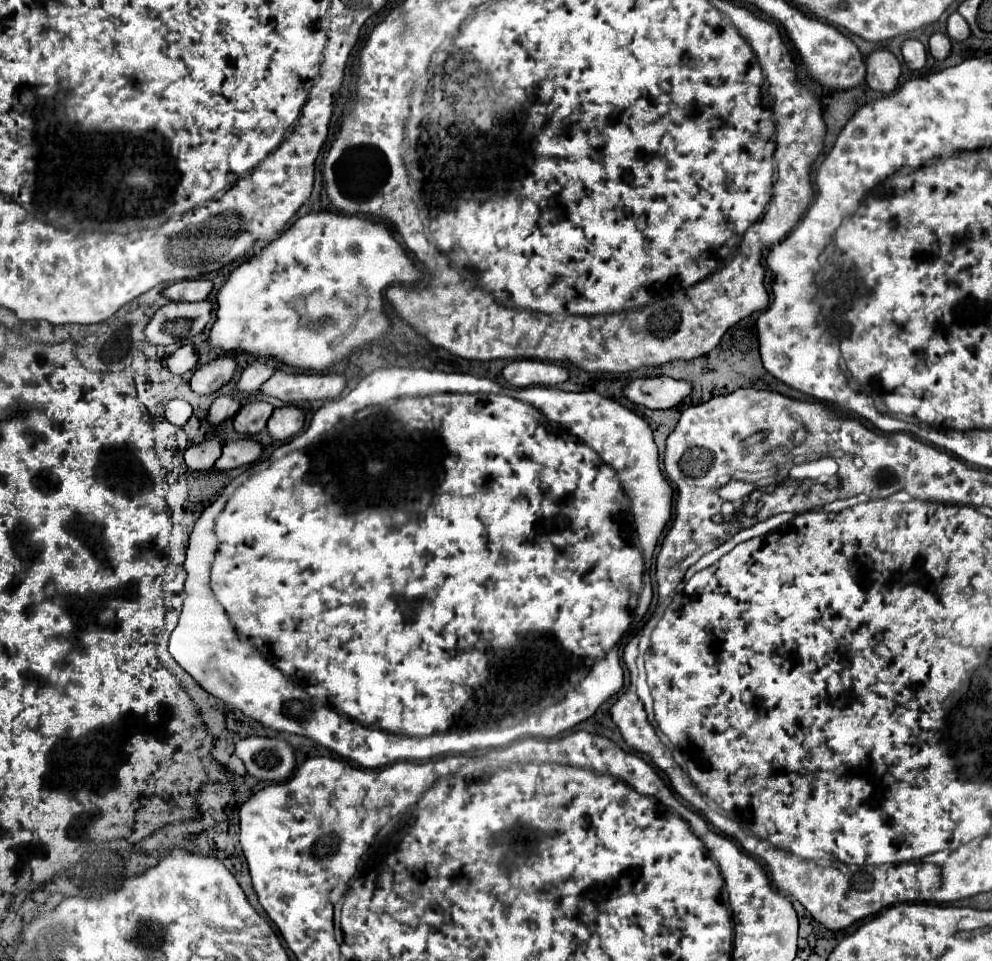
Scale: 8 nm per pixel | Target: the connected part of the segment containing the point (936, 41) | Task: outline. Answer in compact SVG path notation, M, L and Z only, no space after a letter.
M932 33L930 41L928 41L928 49L930 49L930 55L938 61L946 59L950 55L950 39L948 35L944 33Z

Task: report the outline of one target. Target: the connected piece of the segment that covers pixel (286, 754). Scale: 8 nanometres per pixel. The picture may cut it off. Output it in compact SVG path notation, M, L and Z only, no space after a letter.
M246 737L236 743L236 755L244 761L250 775L260 781L286 781L296 767L294 747L284 739Z

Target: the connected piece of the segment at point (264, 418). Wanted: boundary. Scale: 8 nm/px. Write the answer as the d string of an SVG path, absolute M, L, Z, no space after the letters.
M250 401L250 403L242 405L240 411L236 413L236 417L232 419L234 429L246 437L258 435L266 427L272 411L274 411L274 407L266 401Z

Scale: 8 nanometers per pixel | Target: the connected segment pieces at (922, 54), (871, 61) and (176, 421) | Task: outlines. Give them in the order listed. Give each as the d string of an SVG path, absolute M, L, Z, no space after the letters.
M906 39L902 43L902 57L912 71L918 71L926 65L926 47L918 39Z
M878 49L872 51L864 63L866 63L866 85L880 93L892 93L900 77L898 59L890 51Z
M172 399L172 401L166 405L166 419L168 419L172 425L184 427L186 421L190 419L190 415L192 415L192 407L190 407L188 401Z

